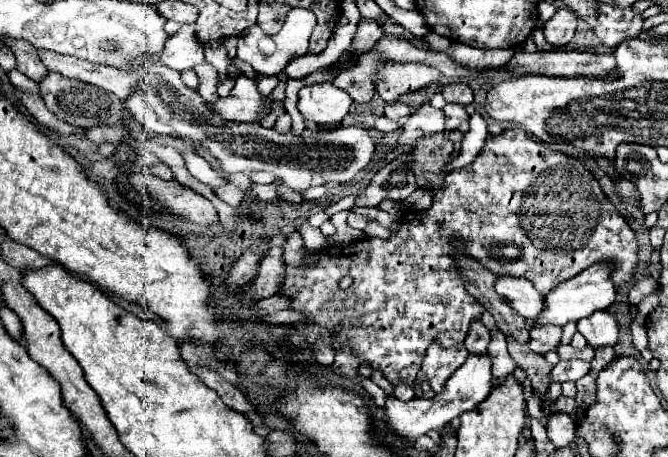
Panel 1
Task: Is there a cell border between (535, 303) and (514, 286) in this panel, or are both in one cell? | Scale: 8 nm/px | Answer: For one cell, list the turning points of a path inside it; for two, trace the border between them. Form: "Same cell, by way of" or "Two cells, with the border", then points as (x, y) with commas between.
Same cell, by way of (527, 292)

